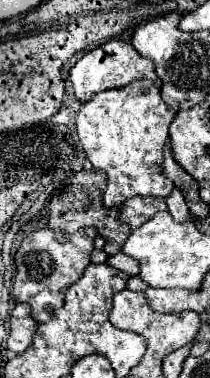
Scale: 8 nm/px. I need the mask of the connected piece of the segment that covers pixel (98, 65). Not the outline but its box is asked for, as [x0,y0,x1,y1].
[70,40,160,102]

